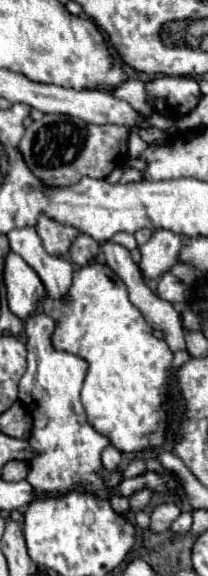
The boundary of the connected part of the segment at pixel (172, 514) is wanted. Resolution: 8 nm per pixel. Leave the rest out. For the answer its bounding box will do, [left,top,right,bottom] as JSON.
[149,503,179,533]

